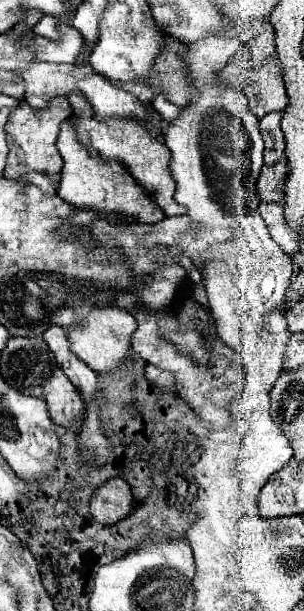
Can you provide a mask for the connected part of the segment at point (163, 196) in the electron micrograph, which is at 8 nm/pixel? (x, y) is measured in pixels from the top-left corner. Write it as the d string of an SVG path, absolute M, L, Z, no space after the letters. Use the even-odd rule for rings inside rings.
M80 92L70 94L69 103L76 110L76 118L82 126L88 126L92 134L92 146L96 146L96 152L102 160L116 160L124 166L124 170L134 178L138 186L142 186L152 200L164 210L166 216L180 216L184 214L184 208L176 204L174 200L174 180L170 176L170 150L166 146L160 146L156 138L148 138L140 126L132 126L132 122L100 122L94 118L92 108Z

